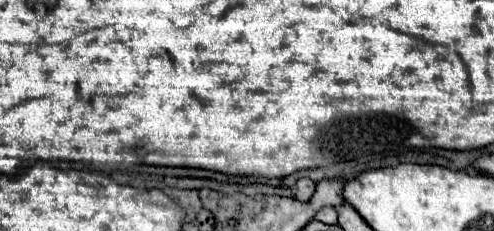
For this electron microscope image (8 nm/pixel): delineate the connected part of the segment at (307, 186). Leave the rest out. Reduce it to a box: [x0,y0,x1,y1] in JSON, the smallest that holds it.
[295,179,315,203]

